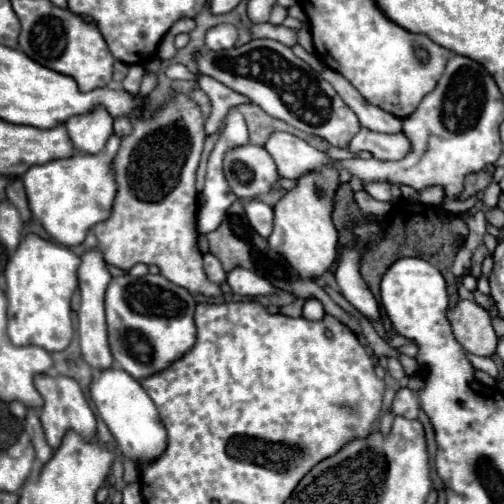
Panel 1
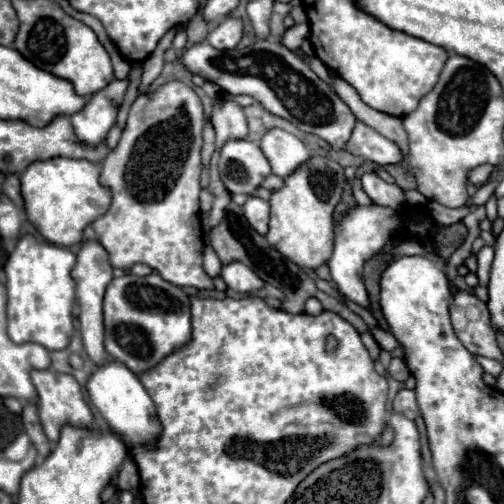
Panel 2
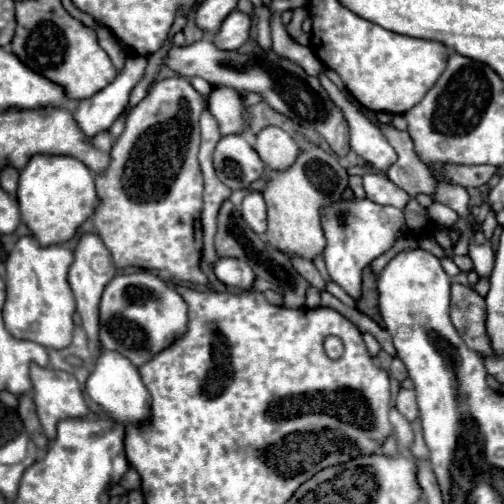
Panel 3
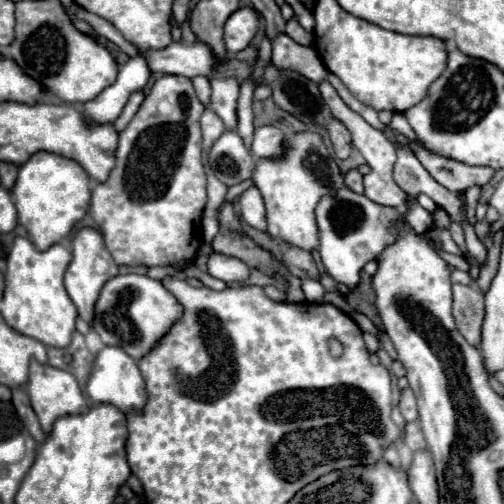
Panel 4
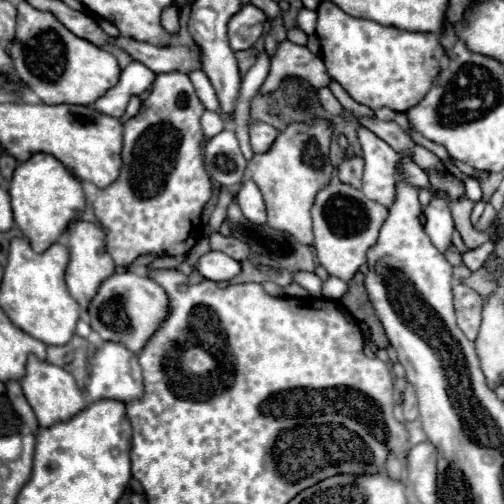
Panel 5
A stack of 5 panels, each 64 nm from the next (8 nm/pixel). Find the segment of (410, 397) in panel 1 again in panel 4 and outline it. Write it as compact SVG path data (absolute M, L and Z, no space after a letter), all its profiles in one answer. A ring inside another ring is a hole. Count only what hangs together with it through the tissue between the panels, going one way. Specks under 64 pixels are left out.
M410 388L402 390L398 408L400 408L402 416L404 416L408 422L412 422L412 420L416 420L416 418L418 418L418 410L416 410L416 398L414 398L414 392L412 392Z

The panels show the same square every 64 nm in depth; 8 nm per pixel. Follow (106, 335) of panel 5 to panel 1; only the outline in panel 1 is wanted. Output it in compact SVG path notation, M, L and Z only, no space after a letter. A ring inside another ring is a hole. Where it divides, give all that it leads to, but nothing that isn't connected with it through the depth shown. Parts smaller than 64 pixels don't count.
M130 274L114 276L106 290L106 320L108 320L110 348L112 348L116 366L126 370L134 380L140 382L152 374L166 370L170 364L180 360L196 342L194 308L196 308L194 296L186 288L164 278L162 274L146 274L140 278L134 278Z

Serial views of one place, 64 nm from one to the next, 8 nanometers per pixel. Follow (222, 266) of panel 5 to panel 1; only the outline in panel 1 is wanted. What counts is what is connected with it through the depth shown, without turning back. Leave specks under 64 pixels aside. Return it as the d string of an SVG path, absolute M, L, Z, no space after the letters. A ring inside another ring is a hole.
M234 268L232 272L228 272L226 282L238 296L254 298L254 296L270 296L278 292L276 286L272 286L268 280L264 280L262 276L256 276L252 270L246 270L246 268Z

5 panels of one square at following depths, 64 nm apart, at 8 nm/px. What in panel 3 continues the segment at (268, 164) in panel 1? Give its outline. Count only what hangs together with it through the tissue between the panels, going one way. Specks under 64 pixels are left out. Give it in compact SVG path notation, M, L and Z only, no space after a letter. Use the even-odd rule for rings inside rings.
M242 134L224 136L214 152L216 176L230 190L244 190L252 182L260 180L266 172L258 152Z

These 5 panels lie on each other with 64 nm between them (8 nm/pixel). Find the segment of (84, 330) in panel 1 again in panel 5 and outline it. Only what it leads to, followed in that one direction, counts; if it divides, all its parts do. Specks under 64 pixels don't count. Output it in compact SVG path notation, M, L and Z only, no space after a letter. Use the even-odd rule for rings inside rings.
M78 220L78 222L70 224L68 244L70 244L70 262L68 262L68 268L66 268L66 288L68 288L70 296L80 304L80 308L86 312L92 298L96 296L100 284L116 272L116 266L114 266L112 256L108 256L108 252L104 248L102 228L92 224L92 222Z

